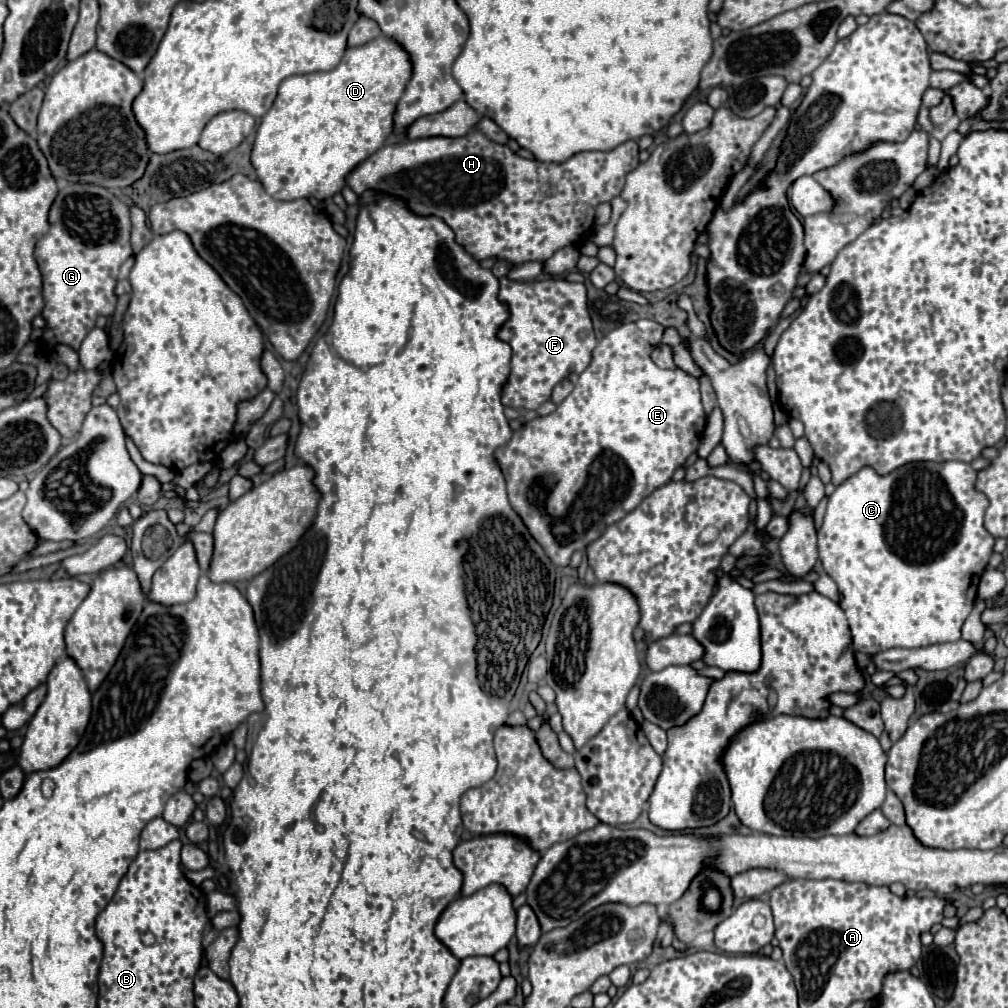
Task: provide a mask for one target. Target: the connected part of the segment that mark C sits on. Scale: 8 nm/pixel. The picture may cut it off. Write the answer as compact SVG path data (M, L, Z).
M912 462L898 470L894 470L888 476L878 476L874 468L862 468L852 478L848 478L844 484L840 484L834 494L828 498L824 524L818 530L818 552L822 560L822 568L828 576L834 578L840 592L840 608L846 614L850 632L852 632L852 648L856 652L864 654L878 654L888 648L920 648L920 646L932 646L940 642L956 642L960 640L960 628L968 614L972 612L978 580L982 578L982 572L988 566L990 556L994 554L994 536L984 528L984 512L988 508L988 498L974 488L976 484L976 470L966 462Z

